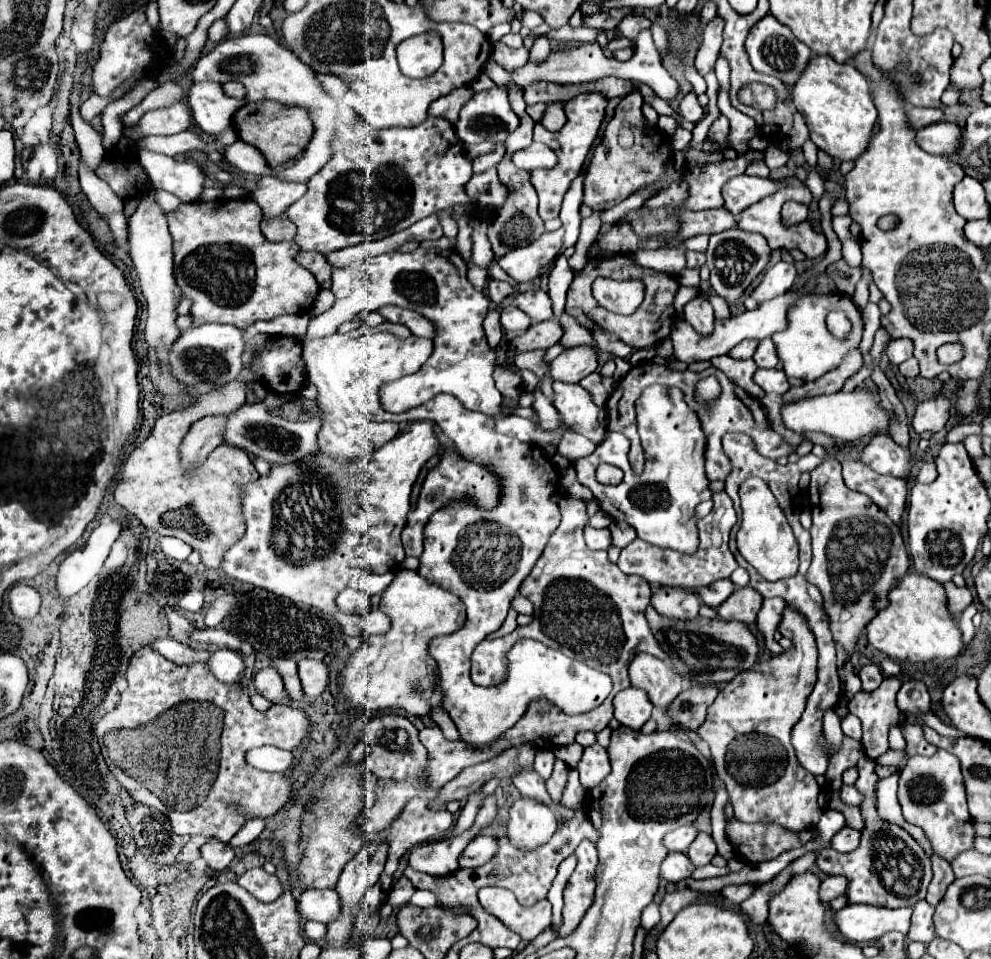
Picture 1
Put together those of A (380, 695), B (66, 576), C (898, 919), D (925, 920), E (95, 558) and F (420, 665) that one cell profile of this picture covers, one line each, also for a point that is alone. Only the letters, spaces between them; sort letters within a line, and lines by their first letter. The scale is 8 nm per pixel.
A F
B E
C
D

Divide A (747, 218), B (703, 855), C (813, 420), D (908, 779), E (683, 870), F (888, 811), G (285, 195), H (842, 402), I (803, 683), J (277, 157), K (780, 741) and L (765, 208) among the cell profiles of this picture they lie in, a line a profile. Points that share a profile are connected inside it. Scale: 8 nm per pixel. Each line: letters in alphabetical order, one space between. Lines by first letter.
A L
B
C H
D
E
F
G
I K
J

